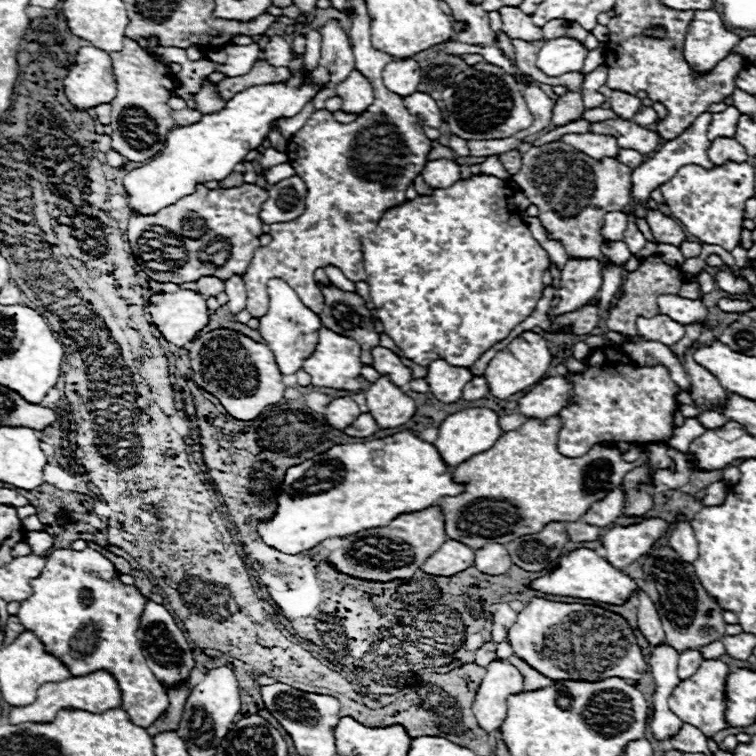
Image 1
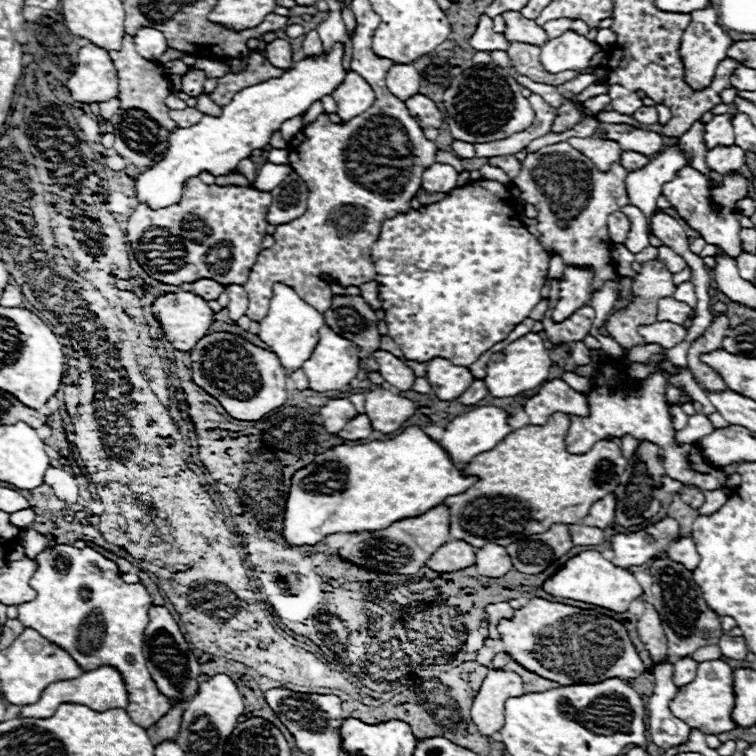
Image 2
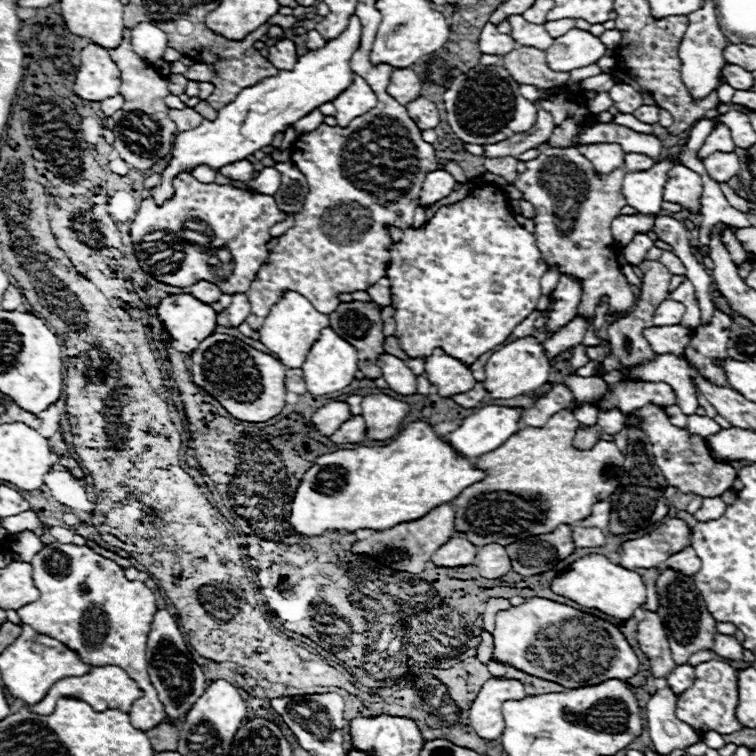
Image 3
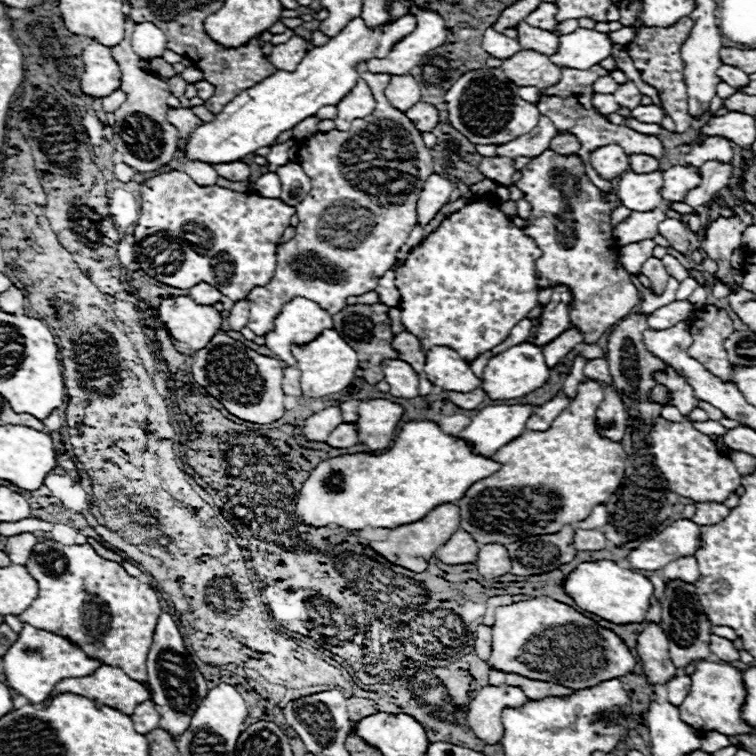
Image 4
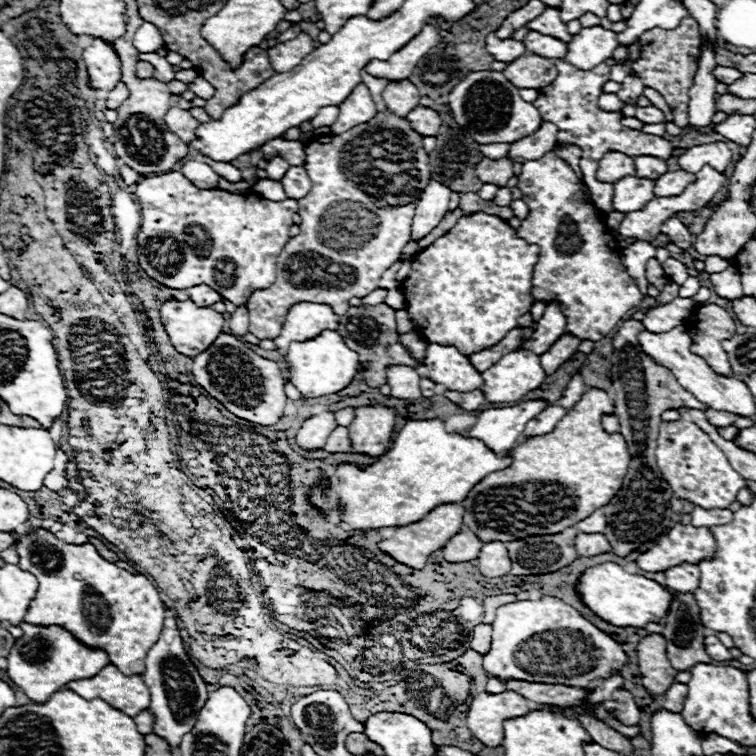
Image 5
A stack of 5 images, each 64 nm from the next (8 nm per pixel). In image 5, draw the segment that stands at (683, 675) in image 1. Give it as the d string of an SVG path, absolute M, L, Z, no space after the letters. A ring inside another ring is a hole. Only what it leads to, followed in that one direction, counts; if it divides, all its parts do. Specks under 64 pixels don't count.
M674 682L668 692L666 692L666 702L664 702L664 708L672 710L672 712L680 712L684 700L686 700L686 694L688 694L688 684L680 684L680 682Z

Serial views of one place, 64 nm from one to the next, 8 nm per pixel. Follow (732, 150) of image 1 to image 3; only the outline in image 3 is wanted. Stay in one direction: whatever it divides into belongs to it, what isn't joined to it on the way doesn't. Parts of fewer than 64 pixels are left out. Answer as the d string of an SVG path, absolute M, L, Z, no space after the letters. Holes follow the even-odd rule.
M714 152L704 160L704 166L716 182L728 182L740 172L740 158L736 152Z

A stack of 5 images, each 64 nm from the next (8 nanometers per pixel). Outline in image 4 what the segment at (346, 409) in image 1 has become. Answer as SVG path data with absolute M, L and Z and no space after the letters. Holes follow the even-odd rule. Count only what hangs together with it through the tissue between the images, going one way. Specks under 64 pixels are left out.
M330 406L324 408L316 414L312 414L306 424L304 424L304 434L308 440L320 440L326 442L326 438L330 436L330 432L342 422L342 412L340 406Z

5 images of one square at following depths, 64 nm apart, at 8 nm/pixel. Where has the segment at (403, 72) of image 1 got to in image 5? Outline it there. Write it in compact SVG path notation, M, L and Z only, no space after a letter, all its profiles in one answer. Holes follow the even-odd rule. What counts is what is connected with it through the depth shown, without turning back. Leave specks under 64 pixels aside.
M410 80L390 82L386 86L386 90L382 92L382 98L384 98L388 110L394 112L396 116L402 116L402 118L412 108L416 108L420 104L420 92L418 92L418 88Z

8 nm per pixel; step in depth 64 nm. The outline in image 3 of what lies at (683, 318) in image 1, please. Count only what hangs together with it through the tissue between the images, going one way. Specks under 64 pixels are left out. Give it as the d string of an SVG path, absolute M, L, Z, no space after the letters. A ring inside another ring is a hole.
M662 300L660 306L654 312L654 326L670 326L680 324L682 316L686 312L686 306L676 300Z

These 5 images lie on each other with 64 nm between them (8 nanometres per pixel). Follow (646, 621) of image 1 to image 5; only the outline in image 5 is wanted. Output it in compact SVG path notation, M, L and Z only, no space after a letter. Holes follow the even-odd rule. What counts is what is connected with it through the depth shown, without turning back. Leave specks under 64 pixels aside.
M654 632L646 634L638 644L638 666L642 684L652 696L666 692L674 682L674 676L678 674L666 658L666 640L662 638L662 634Z

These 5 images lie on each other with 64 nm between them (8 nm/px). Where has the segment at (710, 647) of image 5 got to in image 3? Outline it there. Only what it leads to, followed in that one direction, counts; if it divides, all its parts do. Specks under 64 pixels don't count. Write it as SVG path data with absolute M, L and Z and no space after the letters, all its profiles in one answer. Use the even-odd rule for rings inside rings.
M716 634L716 642L714 642L714 652L722 658L728 660L742 660L742 652L744 646L734 638L734 636L726 636L726 634Z

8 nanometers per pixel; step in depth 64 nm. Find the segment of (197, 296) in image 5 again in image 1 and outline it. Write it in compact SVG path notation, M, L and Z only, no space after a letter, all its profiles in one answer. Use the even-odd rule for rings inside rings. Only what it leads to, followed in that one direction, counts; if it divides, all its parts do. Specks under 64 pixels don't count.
M202 276L200 280L196 280L198 284L198 292L202 296L216 296L220 292L224 292L224 280L216 278L216 276Z

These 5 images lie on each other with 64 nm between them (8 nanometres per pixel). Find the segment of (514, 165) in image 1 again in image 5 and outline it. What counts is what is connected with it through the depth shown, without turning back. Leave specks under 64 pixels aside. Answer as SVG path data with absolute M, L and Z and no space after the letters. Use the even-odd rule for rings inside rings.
M482 158L476 164L476 176L482 182L490 182L490 184L496 184L498 188L502 188L502 186L506 186L508 178L512 176L512 160L510 158L500 158L500 160Z

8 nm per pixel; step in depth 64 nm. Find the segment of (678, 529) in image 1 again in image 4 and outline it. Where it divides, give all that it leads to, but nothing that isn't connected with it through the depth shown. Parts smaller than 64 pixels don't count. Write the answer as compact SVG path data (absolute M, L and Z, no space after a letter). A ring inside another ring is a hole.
M682 556L664 566L664 578L680 578L684 582L696 582L700 576L698 562L694 556Z

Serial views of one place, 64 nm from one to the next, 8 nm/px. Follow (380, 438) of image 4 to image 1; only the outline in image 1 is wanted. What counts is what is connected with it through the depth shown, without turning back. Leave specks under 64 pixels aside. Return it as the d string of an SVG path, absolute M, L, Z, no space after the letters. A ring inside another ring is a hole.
M380 376L368 390L368 412L376 418L380 428L396 428L406 424L416 414L416 404L406 396L388 376Z

